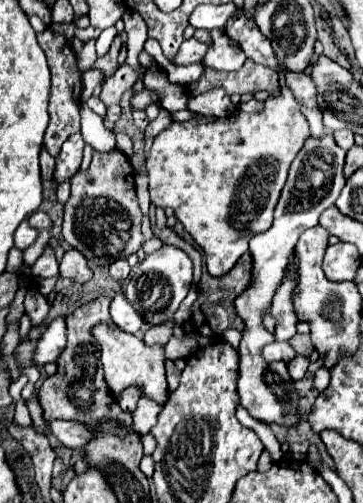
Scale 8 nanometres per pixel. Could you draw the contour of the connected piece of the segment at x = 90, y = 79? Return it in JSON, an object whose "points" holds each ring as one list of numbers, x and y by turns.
{"points":[[87,71,87,73,83,73,83,93,81,93,81,99,83,99,83,103,87,103,87,99,91,97,91,93,93,93,93,89,97,87,97,85,101,85,103,83,103,75,101,75,101,71]]}

